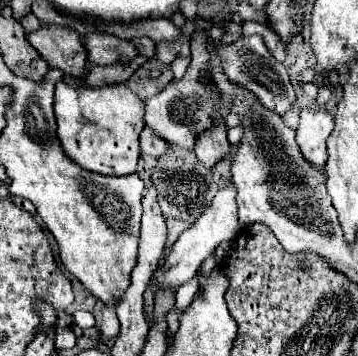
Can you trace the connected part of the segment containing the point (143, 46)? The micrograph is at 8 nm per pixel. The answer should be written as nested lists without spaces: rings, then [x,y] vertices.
[[[135,38],[133,44],[137,46],[141,56],[149,56],[149,60],[155,58],[155,42],[151,38]]]

